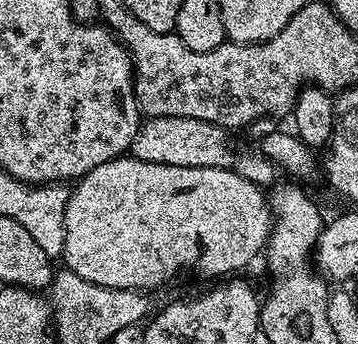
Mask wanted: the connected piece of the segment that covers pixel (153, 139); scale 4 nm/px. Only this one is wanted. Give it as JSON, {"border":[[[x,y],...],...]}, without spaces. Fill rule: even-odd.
{"border":[[[152,116],[139,127],[132,142],[129,155],[135,160],[156,162],[168,166],[189,168],[231,168],[240,178],[259,186],[275,183],[275,164],[257,151],[233,152],[226,145],[227,129],[212,122],[200,122],[200,118],[176,118],[175,116]]]}

